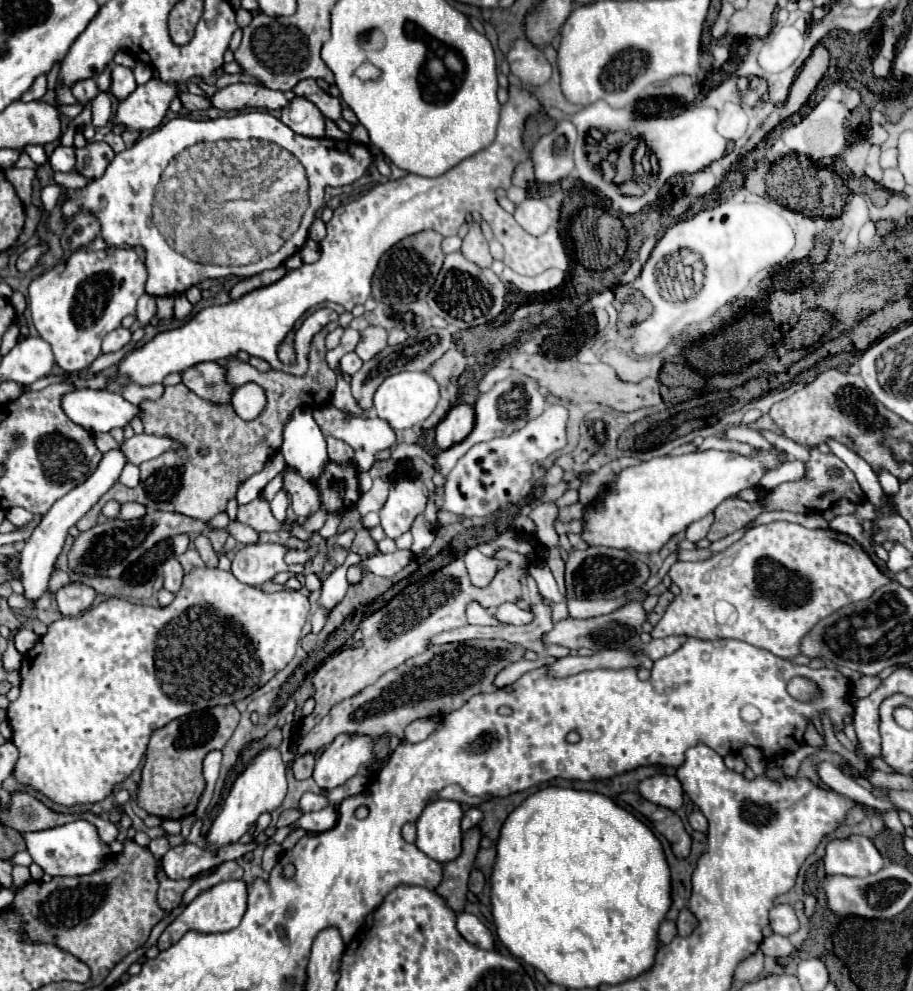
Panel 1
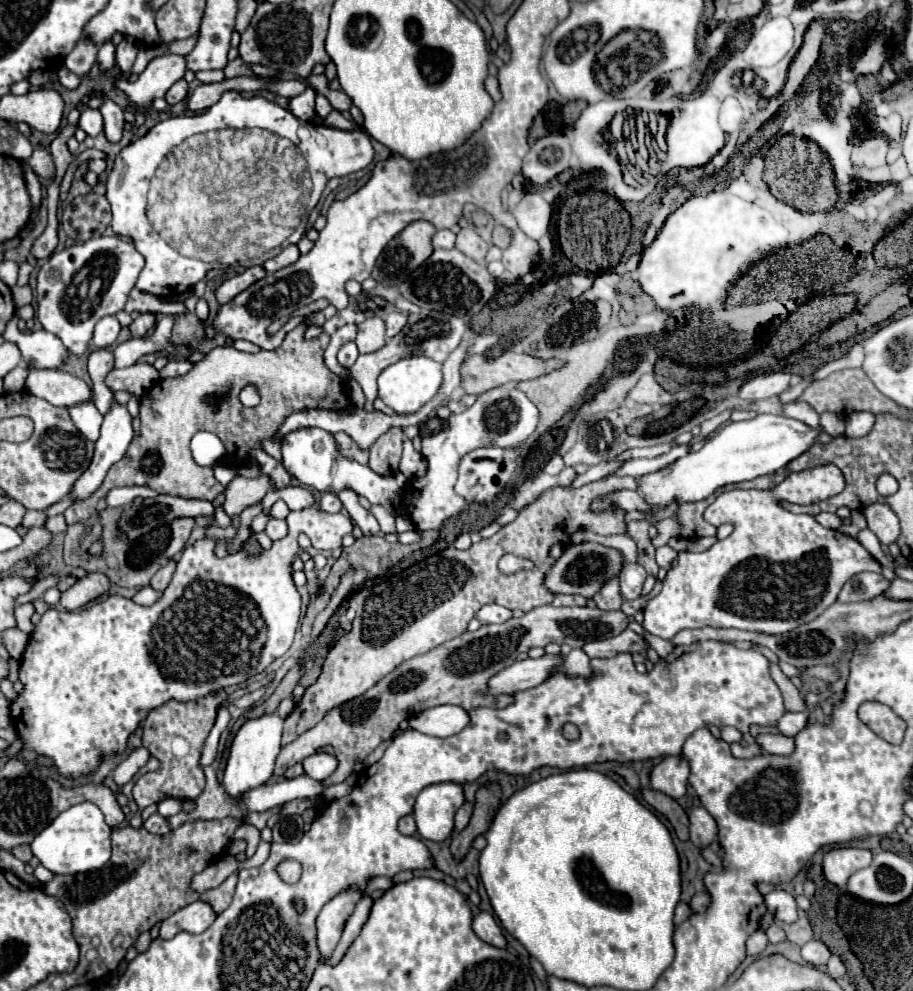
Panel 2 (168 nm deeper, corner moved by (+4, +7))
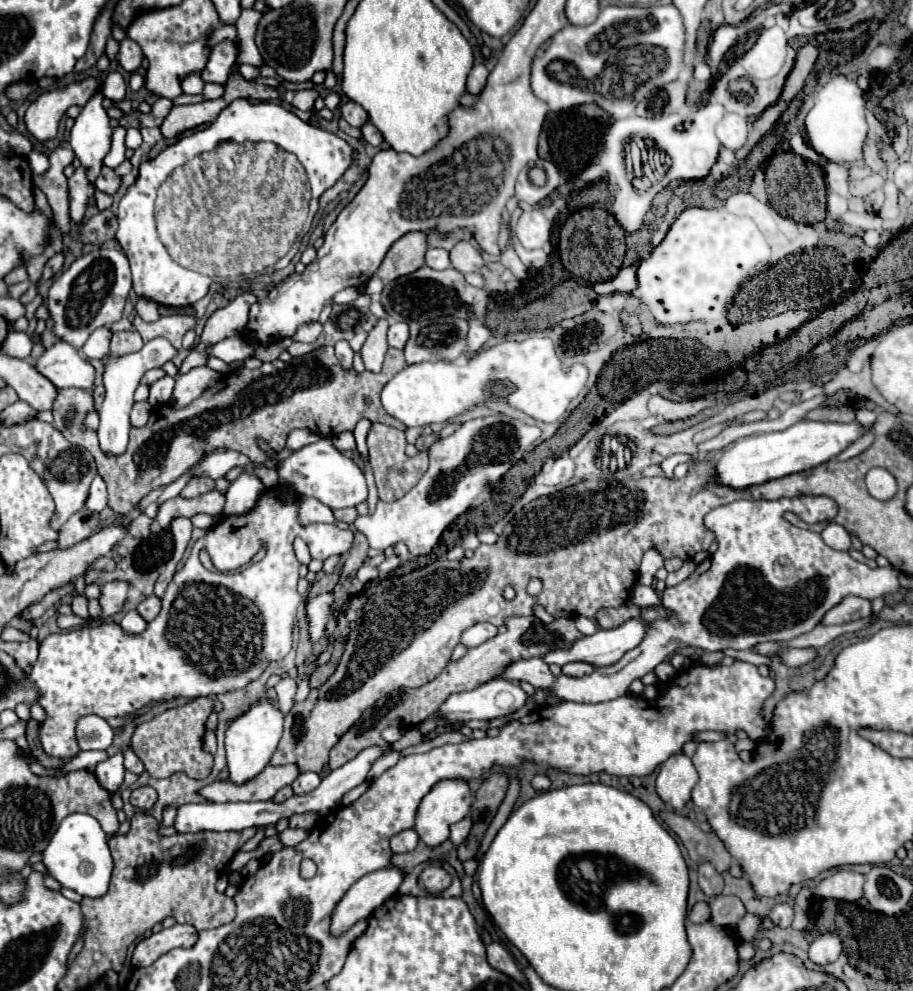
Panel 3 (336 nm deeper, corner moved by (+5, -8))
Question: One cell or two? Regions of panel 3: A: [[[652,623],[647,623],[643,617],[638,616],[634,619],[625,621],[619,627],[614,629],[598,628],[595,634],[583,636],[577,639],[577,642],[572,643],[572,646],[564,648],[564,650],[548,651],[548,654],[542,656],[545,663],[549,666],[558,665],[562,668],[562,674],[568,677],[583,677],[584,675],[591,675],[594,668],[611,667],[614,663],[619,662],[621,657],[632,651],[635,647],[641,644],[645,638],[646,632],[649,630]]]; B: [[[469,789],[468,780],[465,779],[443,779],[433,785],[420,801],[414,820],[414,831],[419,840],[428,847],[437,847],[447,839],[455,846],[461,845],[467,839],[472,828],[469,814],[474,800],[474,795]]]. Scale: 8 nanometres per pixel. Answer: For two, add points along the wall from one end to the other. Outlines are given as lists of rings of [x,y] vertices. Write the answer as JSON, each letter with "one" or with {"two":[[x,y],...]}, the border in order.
{"A":{"two":[[561,667],[567,662],[579,661],[587,662],[593,668]]},"B":{"two":[[468,815],[454,822],[449,827],[449,838]]}}

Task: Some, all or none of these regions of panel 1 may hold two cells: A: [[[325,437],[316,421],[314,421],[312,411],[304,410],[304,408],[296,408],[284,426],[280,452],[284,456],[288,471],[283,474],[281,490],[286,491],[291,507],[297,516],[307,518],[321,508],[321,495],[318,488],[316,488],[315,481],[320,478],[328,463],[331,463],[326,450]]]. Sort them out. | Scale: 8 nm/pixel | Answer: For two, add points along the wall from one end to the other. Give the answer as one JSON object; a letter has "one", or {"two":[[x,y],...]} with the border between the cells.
{"A":{"two":[[288,471],[292,470],[314,484]]}}

